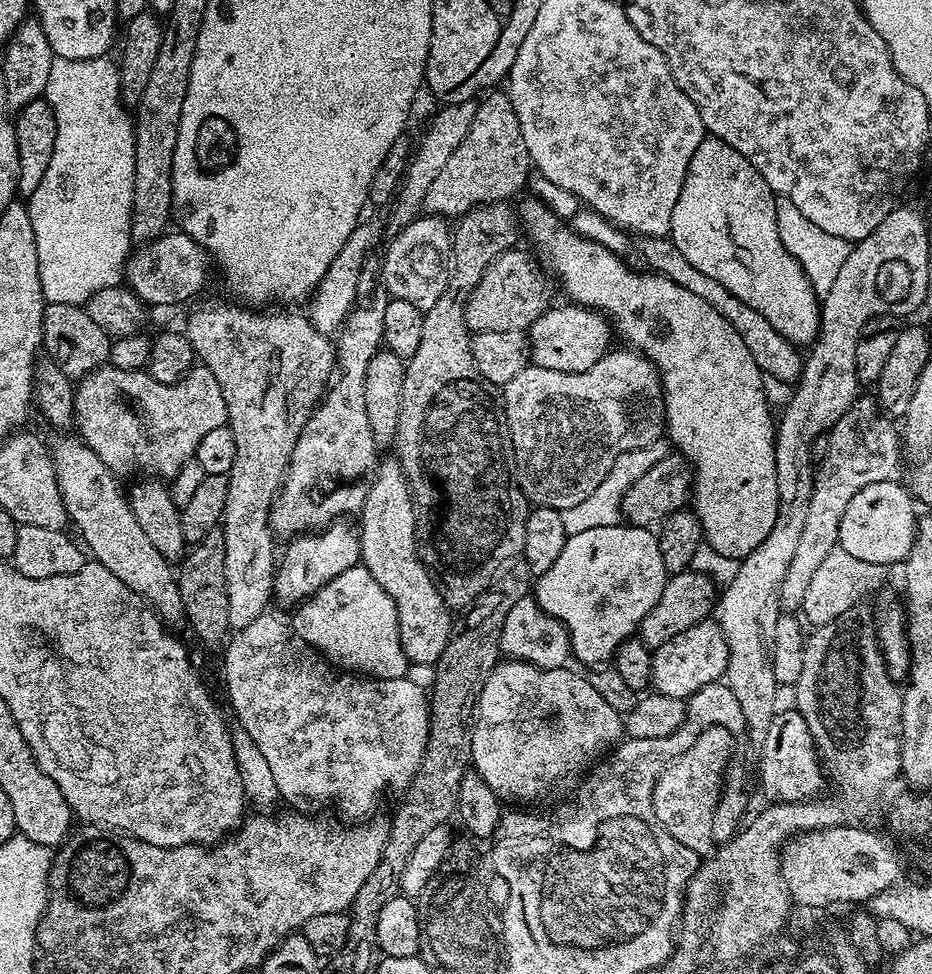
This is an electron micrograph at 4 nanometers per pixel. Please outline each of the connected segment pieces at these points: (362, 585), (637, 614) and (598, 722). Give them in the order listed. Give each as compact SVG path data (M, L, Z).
M362 566L342 570L338 578L326 582L326 586L319 588L293 612L296 612L290 617L293 630L337 669L373 680L393 680L409 675L410 665L402 650L394 598L374 582L370 570Z
M598 526L598 530L582 530L582 534L569 536L554 566L535 577L534 599L543 612L563 624L568 632L571 655L575 659L577 656L584 664L604 666L615 657L623 640L637 635L642 618L646 618L654 602L658 602L665 579L655 531L635 526Z
M505 659L497 663L496 668L490 674L486 686L482 686L482 694L476 703L476 715L472 722L472 763L471 767L483 778L486 786L494 790L501 801L517 800L520 806L536 806L543 800L548 800L551 796L564 798L569 795L579 785L582 777L611 749L620 743L625 735L622 713L614 710L614 706L608 705L602 699L602 694L594 690L591 679L587 675L579 676L576 672L571 672L571 667L562 668L535 668L533 664L527 664L524 660Z

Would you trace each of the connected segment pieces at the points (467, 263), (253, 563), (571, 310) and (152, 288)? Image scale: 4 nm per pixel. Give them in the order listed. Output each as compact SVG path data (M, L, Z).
M504 202L494 204L482 204L479 208L471 208L465 216L459 217L455 221L452 233L452 267L448 278L446 290L442 290L442 298L434 302L424 312L422 322L422 342L418 345L418 351L409 358L404 366L406 378L402 382L402 414L398 414L398 430L394 441L395 459L400 461L400 469L404 471L404 476L408 479L408 489L412 491L412 502L416 506L416 538L420 549L420 561L428 568L432 580L436 584L436 589L442 594L446 606L450 610L467 610L475 604L486 589L492 585L493 580L504 571L505 567L511 565L523 553L524 539L526 538L526 522L530 511L530 502L524 497L524 491L520 489L520 483L516 477L516 455L512 449L512 439L508 429L508 419L504 413L501 393L497 385L486 382L482 374L478 374L478 366L474 366L474 354L472 353L473 333L468 330L468 323L464 317L464 311L468 305L474 289L482 278L482 274L498 258L510 248L517 247L516 235L521 235L522 229L518 223L518 216L515 211L508 209L509 205Z
M208 300L201 308L196 308L188 316L188 328L186 335L190 346L195 350L199 363L218 378L218 386L222 386L222 398L226 398L226 414L228 415L227 426L232 431L232 441L236 447L236 453L232 459L232 471L228 476L228 490L226 492L226 506L222 517L222 531L224 534L224 545L226 546L226 599L230 602L230 626L234 630L239 630L250 626L254 618L265 615L269 611L268 603L273 603L274 593L272 584L276 581L276 566L278 563L277 541L274 539L272 531L272 503L276 501L276 496L280 492L280 487L284 484L284 479L288 473L288 468L292 464L294 446L306 426L306 422L312 417L312 411L320 405L324 399L324 393L328 391L336 370L336 346L327 335L319 332L313 327L312 321L307 315L300 316L279 316L276 310L253 310L248 306L236 306L240 308L227 308L224 304L219 304L216 300Z
M564 302L561 308L549 306L530 327L526 329L530 360L535 367L563 372L590 370L610 350L614 329L604 313L595 308Z
M170 230L151 243L137 247L129 255L125 264L125 281L145 305L172 306L198 293L209 270L212 270L212 259L205 248L184 232Z

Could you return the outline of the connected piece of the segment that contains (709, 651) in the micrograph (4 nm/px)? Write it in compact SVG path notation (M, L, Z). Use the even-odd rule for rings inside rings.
M709 618L690 626L690 630L682 630L682 634L674 634L674 638L670 638L670 642L662 642L662 646L655 648L652 654L651 687L656 692L666 694L666 698L687 701L689 696L702 690L702 686L717 683L727 673L727 670L728 647L726 646L726 638L722 634L719 623L715 619Z

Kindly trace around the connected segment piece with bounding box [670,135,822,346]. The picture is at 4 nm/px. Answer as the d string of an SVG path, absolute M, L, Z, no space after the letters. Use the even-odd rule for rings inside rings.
M705 135L698 150L694 150L694 158L690 158L682 194L678 194L678 203L674 205L670 238L674 242L674 246L678 246L678 250L682 250L686 262L690 262L690 266L695 266L698 270L702 270L702 274L707 274L717 282L722 282L722 286L726 286L726 290L730 290L730 294L734 294L734 298L742 298L742 302L746 302L746 306L754 306L754 310L758 310L758 314L762 314L762 318L766 318L766 322L770 322L770 326L774 326L774 330L778 330L778 334L782 334L782 338L786 338L797 346L808 346L820 335L822 300L810 286L810 278L806 278L802 266L792 257L790 250L786 250L786 246L782 246L782 238L778 238L776 196L772 187L765 182L762 174L758 174L758 170L754 170L754 166L750 166L750 162L746 162L746 158L742 158L742 154L738 154L738 150L734 150L734 146L726 146L726 142L722 142L717 136Z

